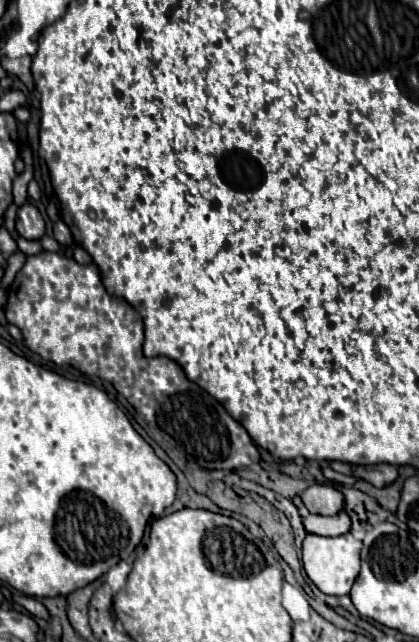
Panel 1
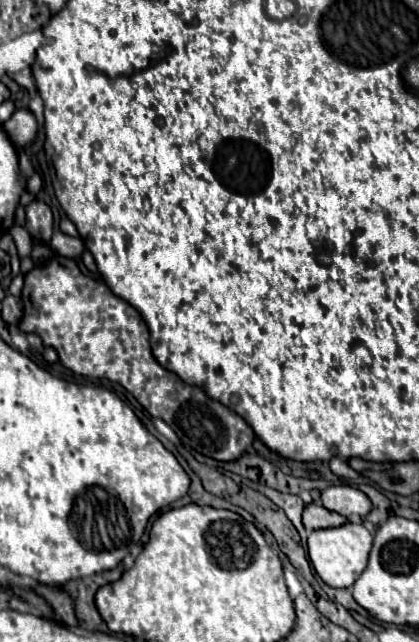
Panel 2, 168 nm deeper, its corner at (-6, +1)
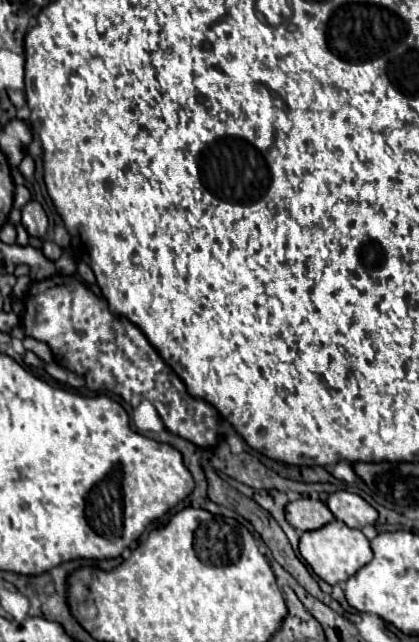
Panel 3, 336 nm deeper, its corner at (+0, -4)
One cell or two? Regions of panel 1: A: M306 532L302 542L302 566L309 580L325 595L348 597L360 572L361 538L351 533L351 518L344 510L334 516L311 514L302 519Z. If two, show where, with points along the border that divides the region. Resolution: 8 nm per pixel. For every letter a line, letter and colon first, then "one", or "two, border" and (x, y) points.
A: two, border (349, 531), (333, 536), (308, 533)

